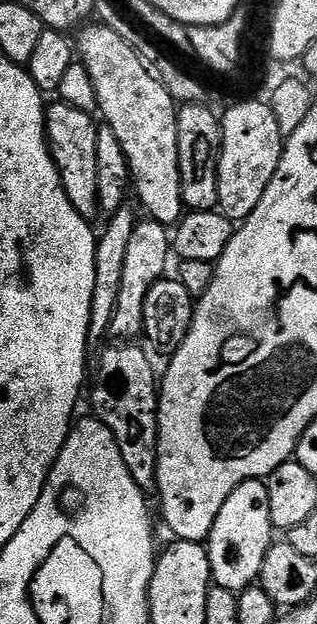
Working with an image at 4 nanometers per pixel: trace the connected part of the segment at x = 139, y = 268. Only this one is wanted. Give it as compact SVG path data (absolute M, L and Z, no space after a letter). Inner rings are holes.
M148 218L142 219L131 234L131 243L127 245L127 259L123 261L123 283L119 285L119 302L115 302L115 314L111 318L108 335L121 342L133 342L144 333L143 306L147 302L147 294L151 294L151 286L155 286L166 275L165 267L171 257L171 232L168 227Z

